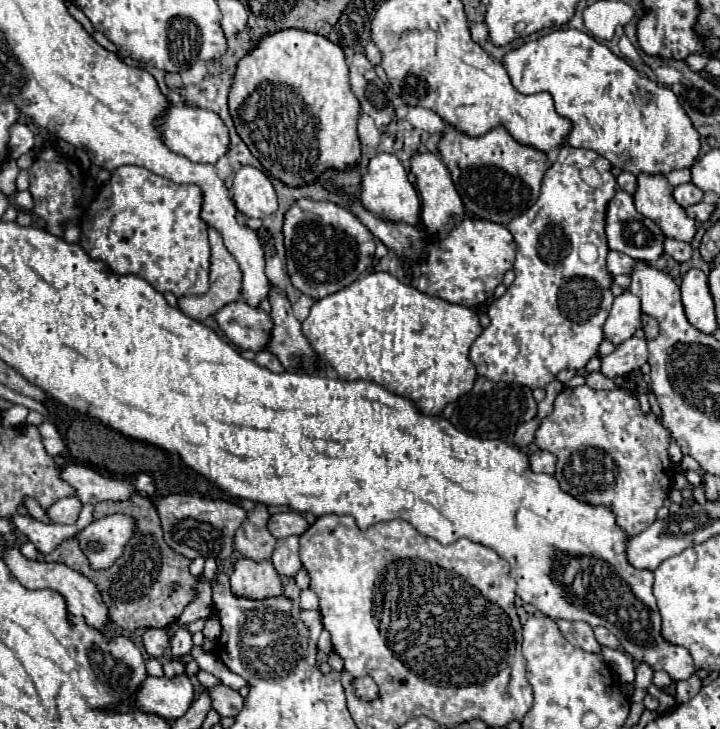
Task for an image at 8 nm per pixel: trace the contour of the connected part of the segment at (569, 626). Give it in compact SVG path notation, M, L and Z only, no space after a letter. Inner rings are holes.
M558 620L556 622L562 636L572 642L574 646L588 650L588 652L600 652L600 644L596 642L592 628L586 622L572 622L572 620Z

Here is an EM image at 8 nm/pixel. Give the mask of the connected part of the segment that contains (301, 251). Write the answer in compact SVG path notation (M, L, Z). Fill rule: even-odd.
M310 198L296 200L284 214L282 232L290 280L294 288L312 300L326 298L358 280L366 272L376 250L370 230L350 210L334 202L316 202Z

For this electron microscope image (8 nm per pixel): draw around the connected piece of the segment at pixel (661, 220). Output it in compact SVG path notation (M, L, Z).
M638 174L636 176L634 204L640 214L660 226L664 236L690 242L696 234L696 222L686 216L684 208L672 198L672 188L664 174Z

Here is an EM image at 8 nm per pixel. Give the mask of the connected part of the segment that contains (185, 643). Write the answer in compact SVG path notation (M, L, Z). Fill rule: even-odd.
M176 626L174 634L170 638L170 648L172 648L172 654L176 654L176 656L188 654L192 648L192 634L184 626Z

